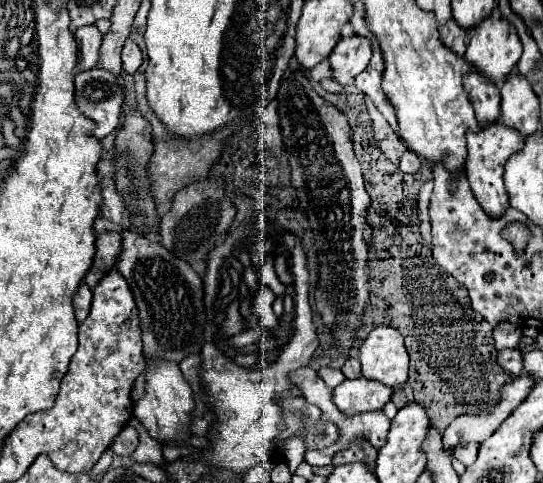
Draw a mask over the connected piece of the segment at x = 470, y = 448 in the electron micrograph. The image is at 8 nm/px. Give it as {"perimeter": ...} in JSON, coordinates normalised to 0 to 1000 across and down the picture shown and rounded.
{"perimeter":[[[856,917],[849,925],[838,925],[838,950],[849,954],[856,967],[864,967],[864,963],[875,959],[878,934],[882,934],[882,921],[878,917]]]}

